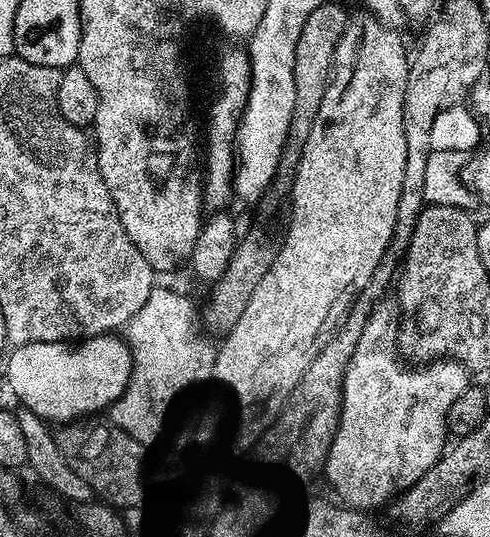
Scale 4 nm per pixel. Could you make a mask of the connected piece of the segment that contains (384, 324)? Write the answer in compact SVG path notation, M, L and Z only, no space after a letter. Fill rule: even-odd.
M386 297L374 304L374 311L368 317L368 321L364 325L364 333L360 337L360 341L356 345L356 353L352 353L352 361L346 370L344 377L344 385L342 386L342 412L338 418L338 431L334 434L334 444L330 446L330 452L326 454L326 465L324 468L324 476L343 495L345 502L355 509L371 509L370 507L378 507L389 504L391 500L407 491L412 485L416 485L416 481L420 481L420 477L424 477L424 473L428 473L428 469L432 469L432 465L436 465L436 461L441 458L442 452L447 450L448 438L447 419L449 417L449 410L453 403L472 384L471 372L466 370L462 363L456 362L454 359L447 359L445 357L430 361L421 369L423 371L413 371L410 367L401 367L398 364L400 360L400 348L398 345L398 333L400 330L400 308L393 298Z

